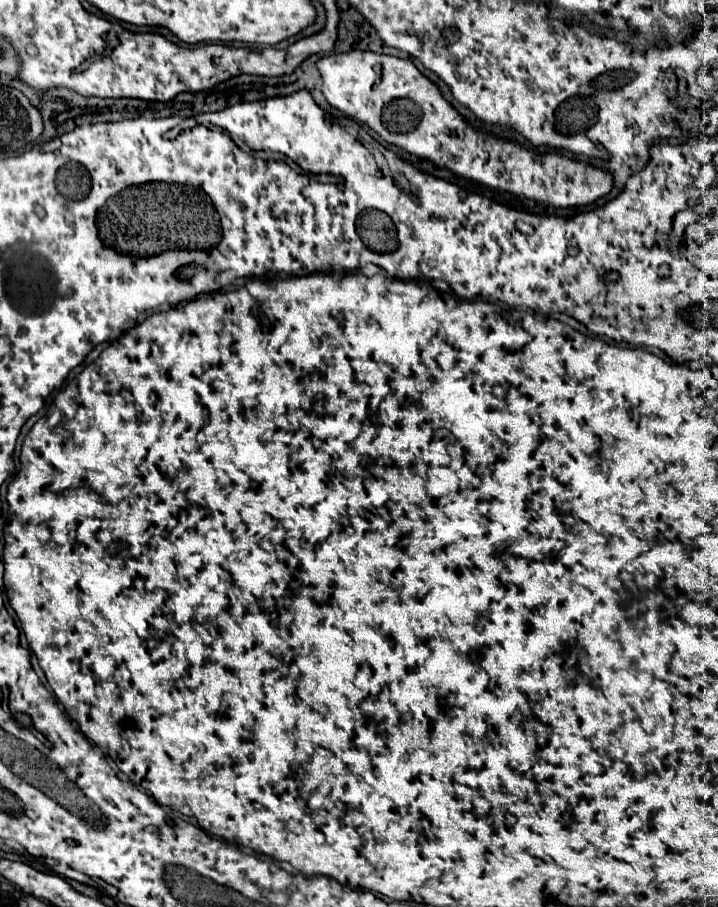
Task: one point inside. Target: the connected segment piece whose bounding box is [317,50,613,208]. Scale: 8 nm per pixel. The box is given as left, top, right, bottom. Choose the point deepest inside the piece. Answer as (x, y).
(391, 96)

